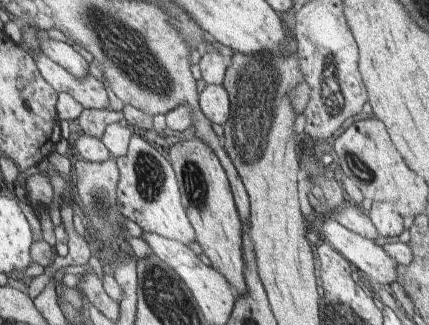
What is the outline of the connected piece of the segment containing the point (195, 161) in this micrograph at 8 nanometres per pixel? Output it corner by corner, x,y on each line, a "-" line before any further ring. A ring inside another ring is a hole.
197,136
189,140
180,140
171,146
169,159
179,177
182,204
194,227
196,241
209,257
211,265
232,285
236,295
242,296
246,292
242,221
223,164
213,148

